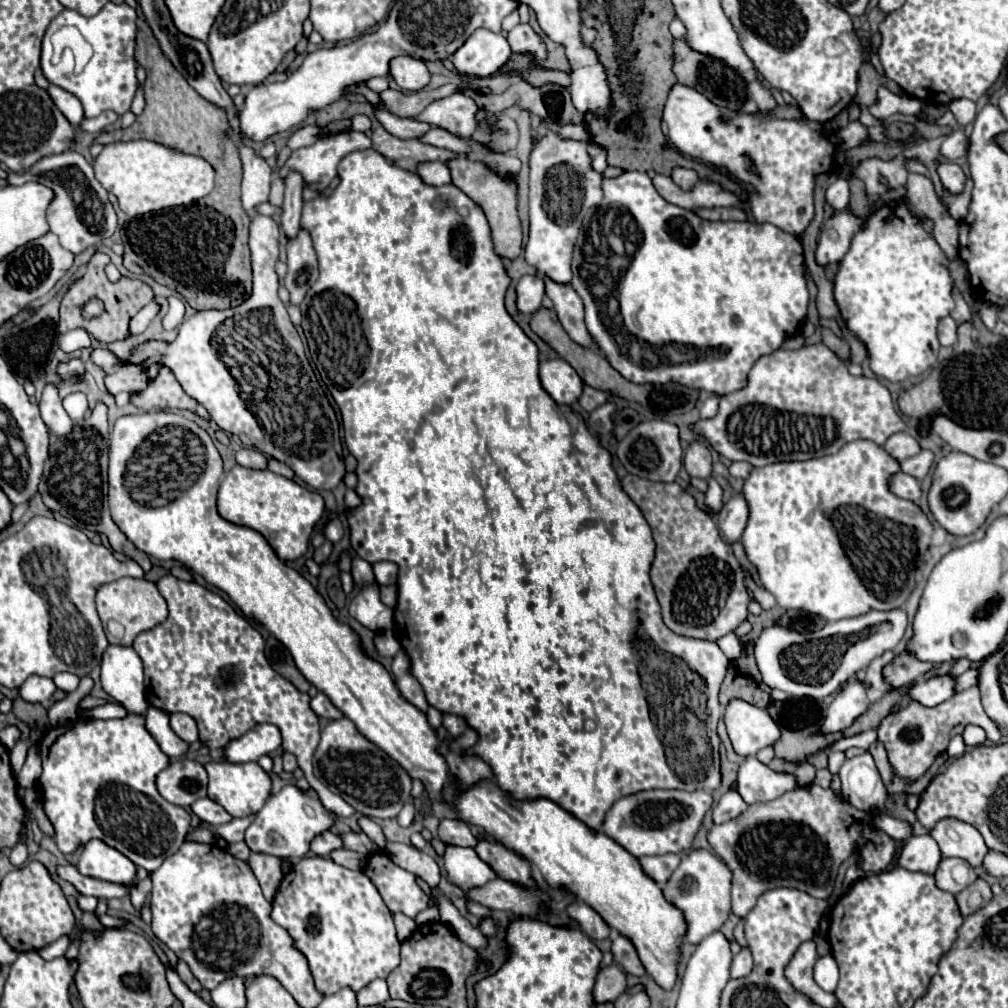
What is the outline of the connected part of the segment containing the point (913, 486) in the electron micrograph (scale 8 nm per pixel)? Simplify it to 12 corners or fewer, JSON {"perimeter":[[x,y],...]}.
{"perimeter":[[897,472],[889,478],[889,490],[905,500],[921,496],[913,476]]}

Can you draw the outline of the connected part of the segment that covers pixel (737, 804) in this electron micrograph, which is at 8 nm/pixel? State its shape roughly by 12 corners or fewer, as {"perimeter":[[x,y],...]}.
{"perimeter":[[735,788],[713,808],[713,822],[723,824],[747,810]]}

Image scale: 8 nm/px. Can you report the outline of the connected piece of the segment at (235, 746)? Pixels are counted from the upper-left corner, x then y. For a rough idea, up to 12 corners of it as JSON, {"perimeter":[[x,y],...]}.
{"perimeter":[[259,724],[225,748],[229,762],[253,762],[283,742],[275,724]]}

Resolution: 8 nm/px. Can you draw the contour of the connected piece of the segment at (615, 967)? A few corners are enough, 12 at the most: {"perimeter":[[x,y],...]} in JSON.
{"perimeter":[[619,964],[601,968],[593,998],[615,1002],[627,988]]}

